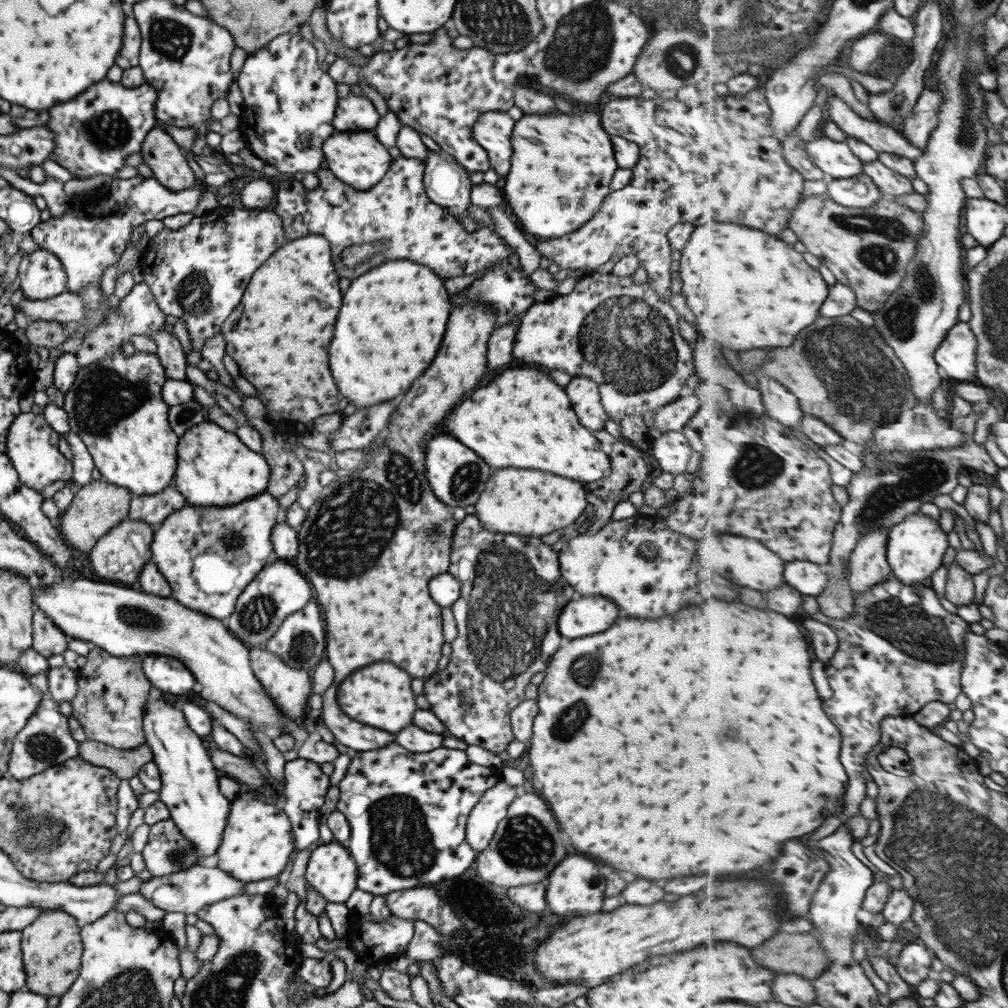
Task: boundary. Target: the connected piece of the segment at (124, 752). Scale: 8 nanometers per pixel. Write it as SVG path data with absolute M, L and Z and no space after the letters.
M79 739L78 755L89 764L108 768L117 778L128 779L152 760L150 748L143 743L134 749L116 749L96 740Z

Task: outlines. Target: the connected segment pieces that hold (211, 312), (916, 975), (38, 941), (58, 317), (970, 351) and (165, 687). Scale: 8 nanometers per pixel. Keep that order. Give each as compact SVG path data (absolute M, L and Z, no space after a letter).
M217 206L193 218L181 228L161 229L149 239L148 248L155 254L151 264L141 266L143 282L152 292L157 308L165 315L183 322L189 333L191 350L201 353L203 344L220 332L222 322L239 304L251 275L286 242L281 219L271 211Z
M911 939L900 952L896 969L913 986L934 976L931 970L931 954L927 952L925 945L914 944Z
M41 911L31 924L20 930L20 952L25 971L23 989L49 998L60 997L78 975L83 951L80 924L63 911Z
M20 289L15 292L20 295L17 304L19 304L21 312L30 314L36 320L55 321L63 324L79 322L86 316L83 299L68 290L45 300L29 300L20 292Z
M959 322L951 331L941 347L936 351L936 362L948 377L958 381L977 382L978 341L972 326Z
M148 655L142 660L142 671L153 688L180 698L196 680L181 661L170 656Z

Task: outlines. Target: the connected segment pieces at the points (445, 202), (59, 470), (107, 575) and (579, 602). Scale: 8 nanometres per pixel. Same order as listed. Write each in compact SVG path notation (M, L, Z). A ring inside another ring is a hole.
M427 150L424 158L424 171L422 183L428 199L439 206L444 206L449 214L456 216L462 224L467 220L466 206L470 203L470 190L472 187L466 170L457 164L457 161L446 152Z
M20 413L9 423L5 439L6 455L21 484L41 494L42 490L52 482L66 482L71 479L72 465L69 459L58 451L59 439L60 434L57 434L39 414Z
M125 516L121 522L110 528L89 550L89 564L95 575L105 580L115 580L123 584L131 584L138 578L142 566L150 560L150 542L154 527L140 520L131 520Z
M604 596L571 600L559 613L557 632L563 638L581 638L607 630L617 618L617 606Z

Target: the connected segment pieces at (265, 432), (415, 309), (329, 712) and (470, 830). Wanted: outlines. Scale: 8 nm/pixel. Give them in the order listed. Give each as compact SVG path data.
M245 397L241 410L248 424L261 435L259 453L269 466L266 491L274 497L280 497L296 483L302 482L302 465L293 451L285 448L284 441L272 433L267 421L257 420L257 398Z
M397 259L371 268L349 284L349 288L343 292L339 316L335 320L333 338L329 344L329 372L347 404L363 408L389 402L403 395L417 374L429 366L441 344L453 305L443 283L444 279L429 272L429 267Z
M331 684L320 696L323 696L323 712L319 716L320 724L329 729L335 742L347 746L351 752L365 752L375 748L383 748L393 740L389 732L381 732L377 728L369 728L365 724L357 724L349 720L335 702L335 690L339 684Z
M500 779L483 792L471 808L464 828L465 842L472 850L478 853L487 848L498 823L506 816L507 807L519 792Z

